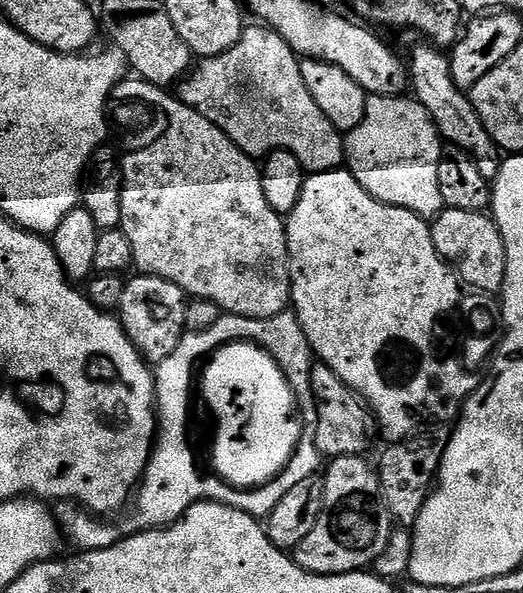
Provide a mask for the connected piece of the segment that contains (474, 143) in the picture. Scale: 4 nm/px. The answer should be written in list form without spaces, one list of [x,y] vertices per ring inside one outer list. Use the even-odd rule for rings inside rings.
[[[420,44],[424,45],[418,46],[413,51],[412,65],[410,63],[410,73],[414,78],[414,91],[416,87],[415,100],[420,101],[422,107],[426,107],[426,111],[432,116],[432,121],[436,124],[436,130],[447,144],[457,145],[459,149],[469,153],[478,163],[484,177],[495,178],[501,167],[498,157],[496,161],[498,146],[494,143],[490,131],[486,131],[478,111],[472,106],[471,96],[465,90],[459,89],[454,83],[454,79],[450,75],[449,58],[445,54],[443,57],[440,54],[443,52],[431,44]]]

